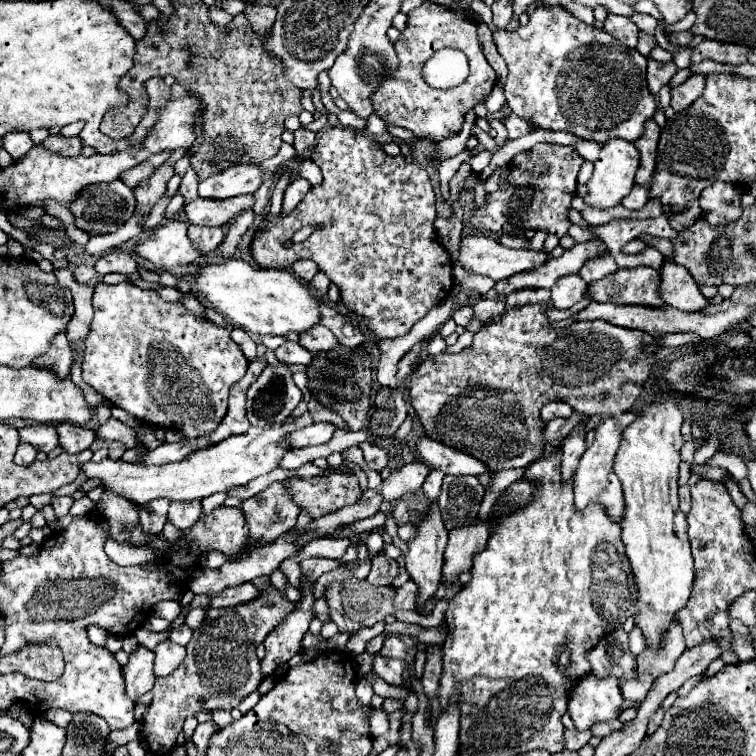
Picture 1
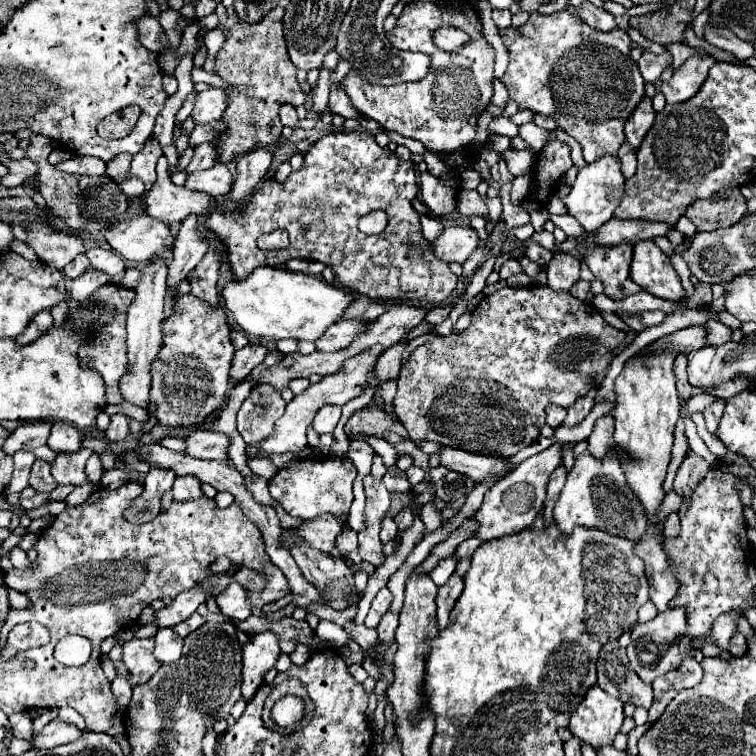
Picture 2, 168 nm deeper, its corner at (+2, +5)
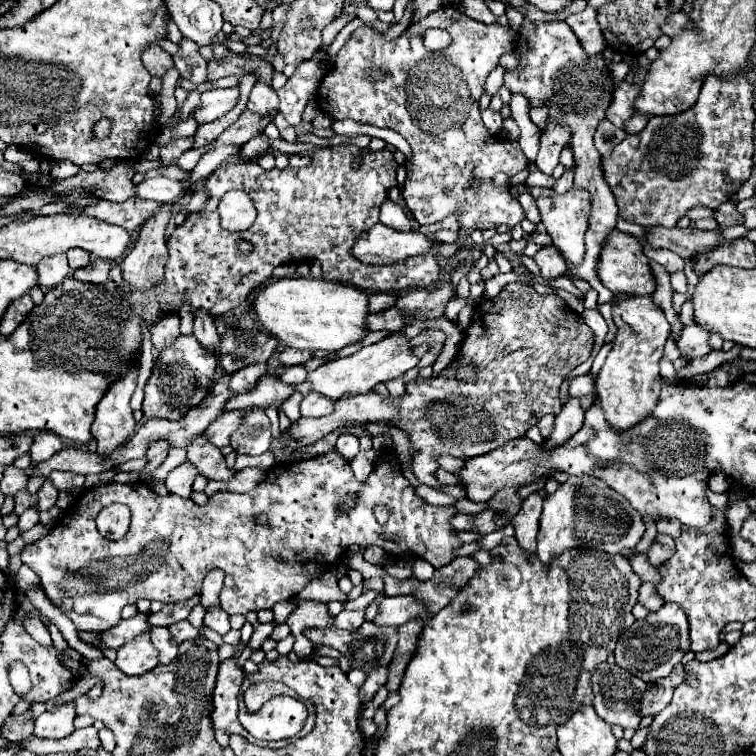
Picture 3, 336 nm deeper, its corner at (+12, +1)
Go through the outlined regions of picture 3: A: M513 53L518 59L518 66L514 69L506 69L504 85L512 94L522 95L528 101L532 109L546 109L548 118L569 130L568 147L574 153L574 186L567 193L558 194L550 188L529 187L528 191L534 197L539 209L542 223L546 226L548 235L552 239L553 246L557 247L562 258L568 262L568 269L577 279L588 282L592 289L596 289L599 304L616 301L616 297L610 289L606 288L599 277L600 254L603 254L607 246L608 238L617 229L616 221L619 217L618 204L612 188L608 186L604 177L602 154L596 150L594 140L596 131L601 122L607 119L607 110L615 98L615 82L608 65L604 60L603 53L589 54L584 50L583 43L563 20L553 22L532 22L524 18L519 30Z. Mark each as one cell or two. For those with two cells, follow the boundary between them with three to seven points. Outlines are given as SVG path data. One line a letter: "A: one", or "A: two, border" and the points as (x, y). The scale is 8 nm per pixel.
A: two, border (575, 184), (590, 192), (592, 207), (583, 235), (583, 257), (578, 263), (568, 263)

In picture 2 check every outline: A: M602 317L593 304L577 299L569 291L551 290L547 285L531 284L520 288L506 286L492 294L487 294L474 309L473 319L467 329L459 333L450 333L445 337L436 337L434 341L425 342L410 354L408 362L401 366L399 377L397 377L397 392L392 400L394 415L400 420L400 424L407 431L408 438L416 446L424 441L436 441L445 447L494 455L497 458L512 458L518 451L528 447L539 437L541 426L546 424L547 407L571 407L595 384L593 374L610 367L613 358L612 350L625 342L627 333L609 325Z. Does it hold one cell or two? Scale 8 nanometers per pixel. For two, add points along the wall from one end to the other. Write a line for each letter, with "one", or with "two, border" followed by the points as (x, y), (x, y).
A: one

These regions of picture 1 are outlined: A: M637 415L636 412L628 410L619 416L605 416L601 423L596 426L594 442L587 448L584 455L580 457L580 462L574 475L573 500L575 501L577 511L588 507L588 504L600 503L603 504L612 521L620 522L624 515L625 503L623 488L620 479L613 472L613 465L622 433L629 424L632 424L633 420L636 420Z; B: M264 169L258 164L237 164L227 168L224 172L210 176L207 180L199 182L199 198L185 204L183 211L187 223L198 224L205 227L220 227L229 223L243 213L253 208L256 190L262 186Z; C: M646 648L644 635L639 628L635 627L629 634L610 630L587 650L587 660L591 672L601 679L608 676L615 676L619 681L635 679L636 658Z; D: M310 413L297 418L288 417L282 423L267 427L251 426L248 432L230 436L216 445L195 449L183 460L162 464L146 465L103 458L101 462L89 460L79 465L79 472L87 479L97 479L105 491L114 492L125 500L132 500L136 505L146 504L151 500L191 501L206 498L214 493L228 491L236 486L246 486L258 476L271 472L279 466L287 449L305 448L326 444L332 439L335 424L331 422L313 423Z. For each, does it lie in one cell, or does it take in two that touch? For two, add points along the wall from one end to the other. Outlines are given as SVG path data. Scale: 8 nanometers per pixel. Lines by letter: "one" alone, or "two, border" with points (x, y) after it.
A: one
B: two, border (253, 194), (246, 193), (224, 199), (199, 197)
C: two, border (629, 634), (628, 648), (635, 658)
D: two, border (312, 423), (289, 432), (285, 436), (284, 442), (289, 448)

